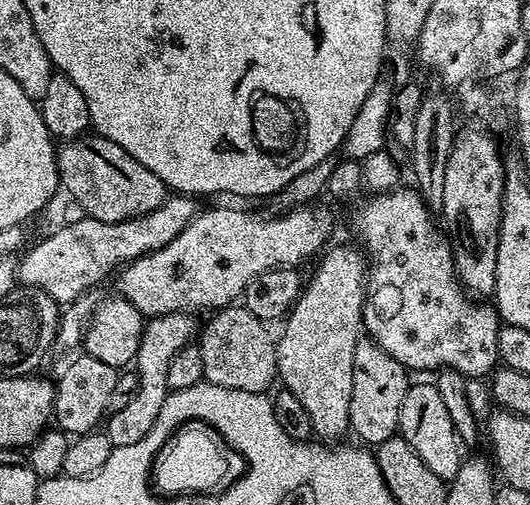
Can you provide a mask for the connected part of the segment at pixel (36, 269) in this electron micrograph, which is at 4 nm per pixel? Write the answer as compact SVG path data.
M174 193L166 197L159 208L131 220L104 222L81 216L78 222L69 222L59 227L54 234L47 235L33 247L30 245L20 255L22 258L17 262L20 285L39 288L58 304L74 302L89 292L92 286L99 285L112 270L120 271L144 254L171 244L171 240L175 240L175 236L179 236L179 232L183 232L183 228L187 228L187 224L191 224L191 220L199 213L197 202L196 197Z

